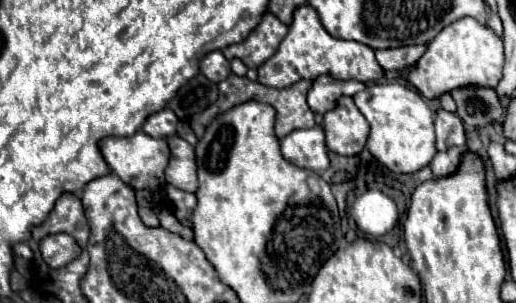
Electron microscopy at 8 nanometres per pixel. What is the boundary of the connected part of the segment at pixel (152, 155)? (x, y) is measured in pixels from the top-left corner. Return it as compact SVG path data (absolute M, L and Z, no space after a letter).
M138 131L132 137L106 137L100 141L100 151L110 167L112 173L116 173L126 185L134 189L148 189L148 191L160 191L164 185L164 167L170 159L170 147L166 139L154 139L146 135L144 131Z

